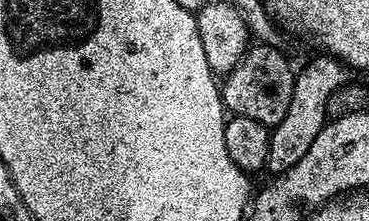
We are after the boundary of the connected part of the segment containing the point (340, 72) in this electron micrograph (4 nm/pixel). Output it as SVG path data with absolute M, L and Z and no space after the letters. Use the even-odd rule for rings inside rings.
M321 56L312 58L303 69L299 68L294 74L292 103L288 103L288 115L272 129L270 160L268 162L271 174L277 175L288 171L288 167L296 167L296 163L300 163L300 159L304 159L308 147L312 147L316 135L320 135L320 131L326 125L328 120L326 108L328 107L328 99L332 99L332 91L347 84L347 66L337 57Z

